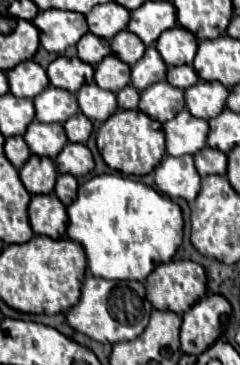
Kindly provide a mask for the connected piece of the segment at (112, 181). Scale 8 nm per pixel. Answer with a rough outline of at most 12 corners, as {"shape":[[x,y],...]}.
{"shape":[[120,174],[68,206],[94,276],[144,280],[182,244],[182,210]]}

